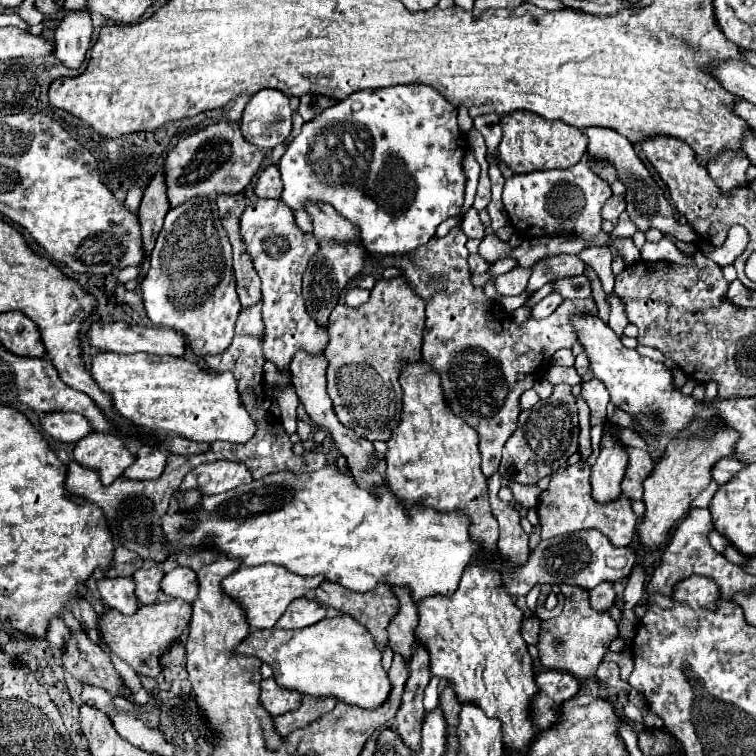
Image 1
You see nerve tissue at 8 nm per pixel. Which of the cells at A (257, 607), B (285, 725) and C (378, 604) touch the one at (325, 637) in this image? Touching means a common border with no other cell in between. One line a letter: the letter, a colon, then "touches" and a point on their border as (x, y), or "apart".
A: touches (262, 628)
B: touches (320, 698)
C: touches (365, 629)

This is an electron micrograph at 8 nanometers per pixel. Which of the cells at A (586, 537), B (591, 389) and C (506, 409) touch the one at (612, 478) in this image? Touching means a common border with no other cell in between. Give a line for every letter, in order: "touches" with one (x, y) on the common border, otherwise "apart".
A: apart
B: touches (599, 447)
C: apart

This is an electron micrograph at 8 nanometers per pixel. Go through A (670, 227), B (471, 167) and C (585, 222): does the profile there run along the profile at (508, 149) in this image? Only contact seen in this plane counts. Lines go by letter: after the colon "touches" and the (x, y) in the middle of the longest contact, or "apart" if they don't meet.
A: touches (587, 140)
B: apart
C: touches (552, 168)

